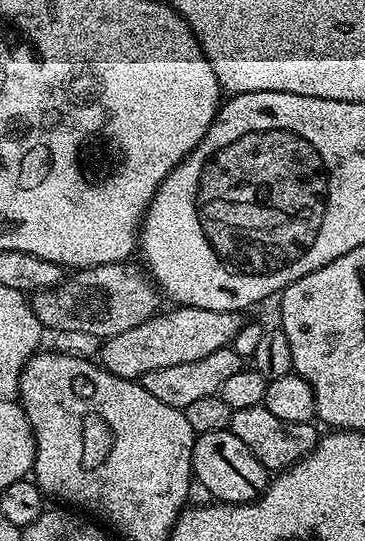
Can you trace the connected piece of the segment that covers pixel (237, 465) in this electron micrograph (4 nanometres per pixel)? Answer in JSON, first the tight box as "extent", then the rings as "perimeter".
{"extent":[193,428,271,504],"perimeter":[[[228,428],[200,433],[193,442],[193,475],[222,504],[250,504],[264,492],[271,472]]]}

